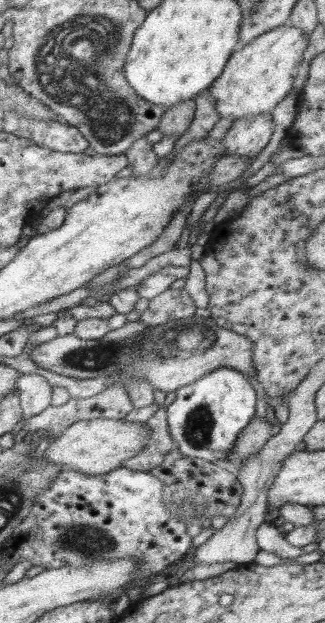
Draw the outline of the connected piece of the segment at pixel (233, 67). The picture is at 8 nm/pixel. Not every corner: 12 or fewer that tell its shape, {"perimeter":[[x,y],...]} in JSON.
{"perimeter":[[287,23],[234,51],[209,87],[219,119],[272,115],[309,37]]}

